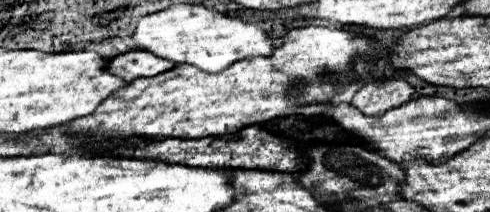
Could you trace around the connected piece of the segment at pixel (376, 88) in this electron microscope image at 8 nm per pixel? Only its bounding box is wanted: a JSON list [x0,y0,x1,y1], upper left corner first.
[352,77,414,115]

